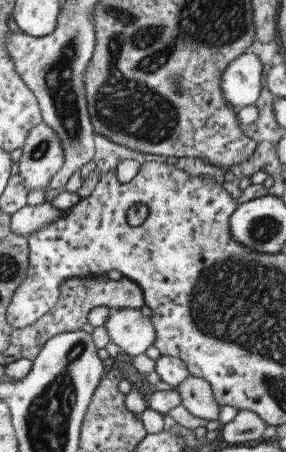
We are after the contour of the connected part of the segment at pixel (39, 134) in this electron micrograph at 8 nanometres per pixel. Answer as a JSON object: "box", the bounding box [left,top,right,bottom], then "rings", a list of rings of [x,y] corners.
{"box":[18,122,65,190],"rings":[[[43,122],[34,126],[25,140],[18,162],[18,174],[23,177],[27,190],[47,188],[47,183],[65,162],[59,135]]]}

